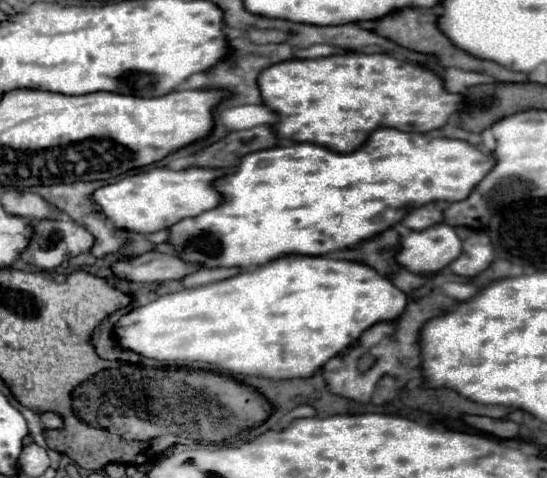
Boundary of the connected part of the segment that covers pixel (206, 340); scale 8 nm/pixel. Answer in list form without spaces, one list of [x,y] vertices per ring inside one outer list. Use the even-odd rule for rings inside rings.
[[[281,257],[265,267],[247,269],[213,285],[183,289],[123,315],[115,337],[123,349],[159,361],[213,363],[229,375],[259,375],[269,379],[311,377],[343,349],[359,341],[361,333],[379,321],[395,321],[407,309],[407,295],[369,265],[329,257]]]

